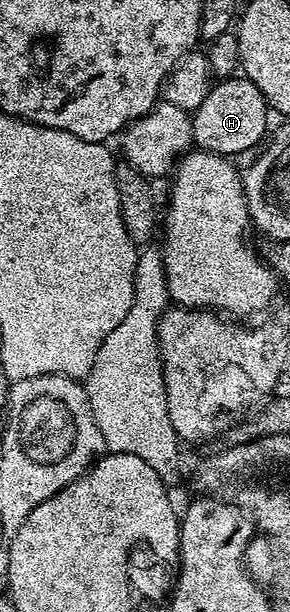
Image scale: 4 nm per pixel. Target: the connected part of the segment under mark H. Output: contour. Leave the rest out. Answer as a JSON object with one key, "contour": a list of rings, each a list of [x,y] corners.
{"contour":[[[237,74],[213,83],[206,98],[202,98],[202,106],[191,113],[192,139],[197,149],[215,152],[217,156],[236,158],[239,152],[251,153],[265,139],[269,131],[268,116],[270,109],[264,101],[262,90],[258,90],[258,86],[254,86],[247,76]]]}

